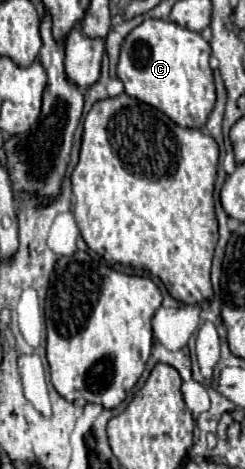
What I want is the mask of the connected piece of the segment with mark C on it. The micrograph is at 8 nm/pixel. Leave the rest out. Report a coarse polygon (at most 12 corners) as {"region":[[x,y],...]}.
{"region":[[170,20],[122,42],[126,94],[178,126],[216,102],[210,44]]}

